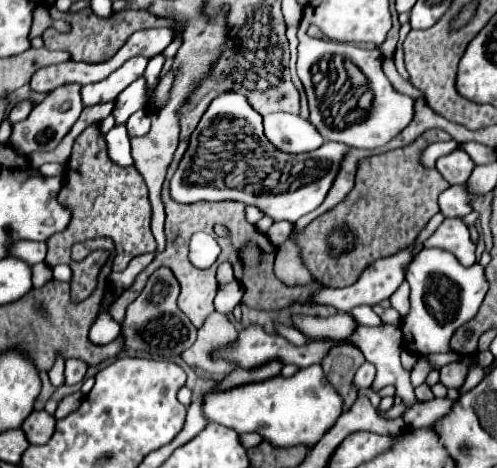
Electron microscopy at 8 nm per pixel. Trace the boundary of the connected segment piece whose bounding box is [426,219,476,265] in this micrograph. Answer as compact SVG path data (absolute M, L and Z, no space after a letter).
M444 219L444 223L426 239L426 247L444 247L456 255L462 265L472 265L474 245L470 239L468 227L460 219Z

